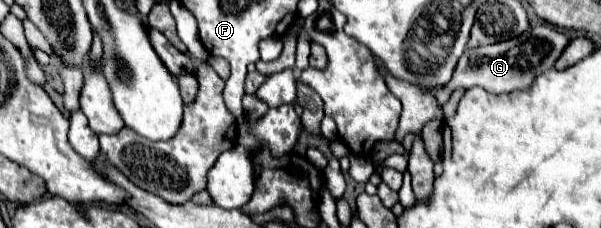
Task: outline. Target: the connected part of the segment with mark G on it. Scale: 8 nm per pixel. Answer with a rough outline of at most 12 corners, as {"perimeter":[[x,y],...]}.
{"perimeter":[[538,24],[468,48],[440,104],[458,86],[524,90],[554,66],[570,36]]}

